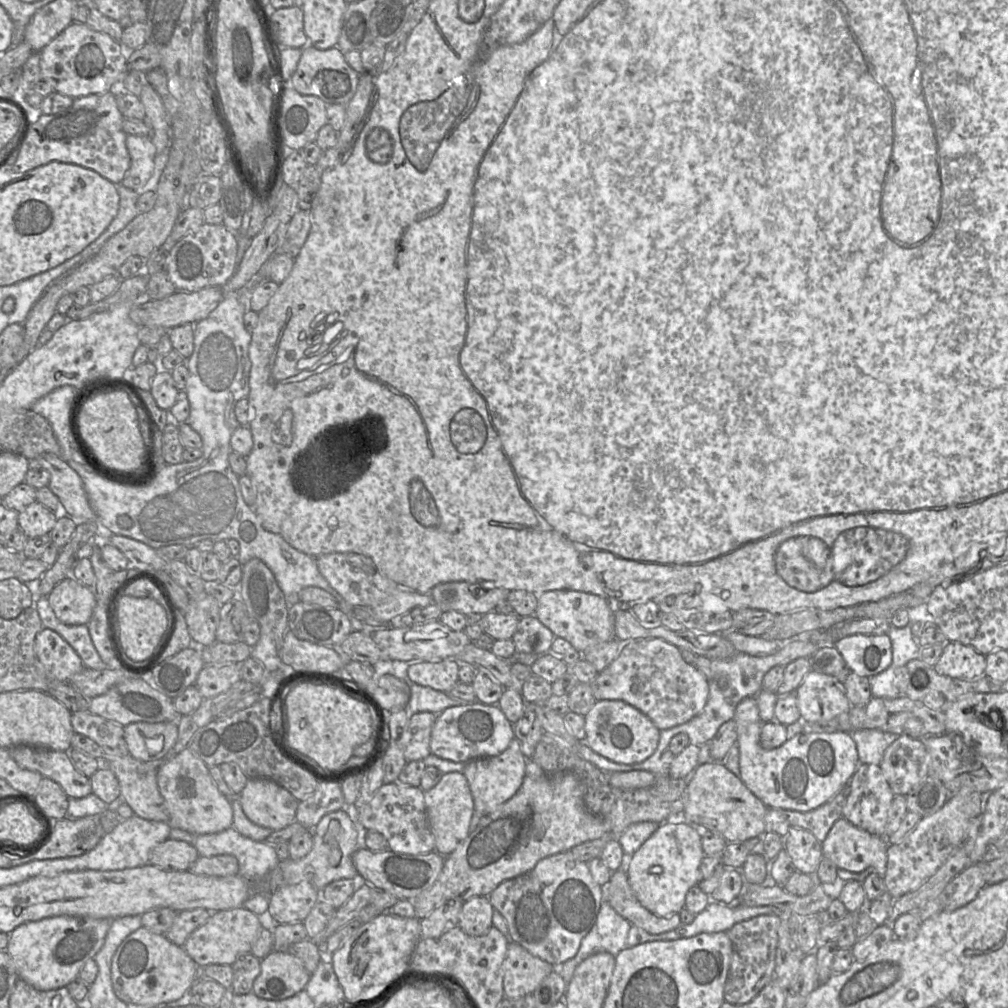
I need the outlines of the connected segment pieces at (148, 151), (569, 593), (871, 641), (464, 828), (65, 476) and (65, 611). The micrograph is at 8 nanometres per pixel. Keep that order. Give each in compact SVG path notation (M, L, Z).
M128 134L126 146L131 164L121 183L126 188L142 192L152 184L156 147L148 136Z
M551 590L538 594L534 615L555 637L567 640L582 653L597 644L616 639L614 614L613 604L599 595L575 590Z
M887 634L850 635L838 638L833 645L850 670L860 676L875 676L892 662L892 645Z
M462 772L443 774L440 781L424 793L424 801L429 828L435 840L435 851L447 857L470 833L474 800L465 775Z
M45 453L30 462L50 473L48 487L59 498L67 515L77 522L96 521L83 482L66 461L55 454Z
M72 576L59 582L47 598L57 619L67 625L88 624L96 606L96 595L93 588L80 583Z

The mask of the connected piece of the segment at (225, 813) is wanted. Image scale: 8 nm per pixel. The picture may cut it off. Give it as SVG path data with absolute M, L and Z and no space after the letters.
M188 748L170 757L158 768L157 784L165 801L171 828L200 835L218 833L232 827L231 801L220 793L206 764Z

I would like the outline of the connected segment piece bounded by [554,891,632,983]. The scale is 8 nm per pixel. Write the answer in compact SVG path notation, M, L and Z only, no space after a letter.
M604 891L604 899L601 903L600 910L598 912L596 921L593 927L591 928L591 930L588 932L588 934L582 939L582 942L580 944L580 947L579 947L579 950L576 956L573 957L572 959L567 960L560 966L554 966L555 970L557 970L557 972L562 976L564 981L568 983L571 980L577 966L590 955L597 953L597 952L608 952L616 956L620 951L622 951L623 949L627 947L627 937L628 937L628 933L629 933L631 926L632 924L628 920L626 920L623 916L621 916L619 913L617 913L614 910L614 908L609 904L609 902L605 900L605 891Z

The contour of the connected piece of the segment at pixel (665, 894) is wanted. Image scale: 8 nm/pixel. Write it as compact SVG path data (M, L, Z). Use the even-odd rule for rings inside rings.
M674 817L661 823L620 869L626 871L629 884L641 905L658 916L671 916L685 907L686 894L697 885L704 856L701 830L682 817Z

